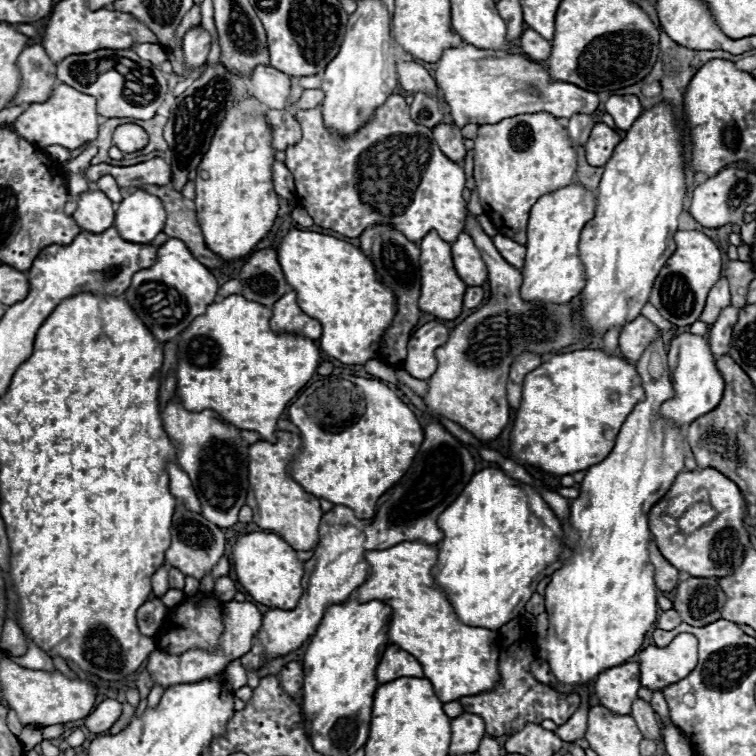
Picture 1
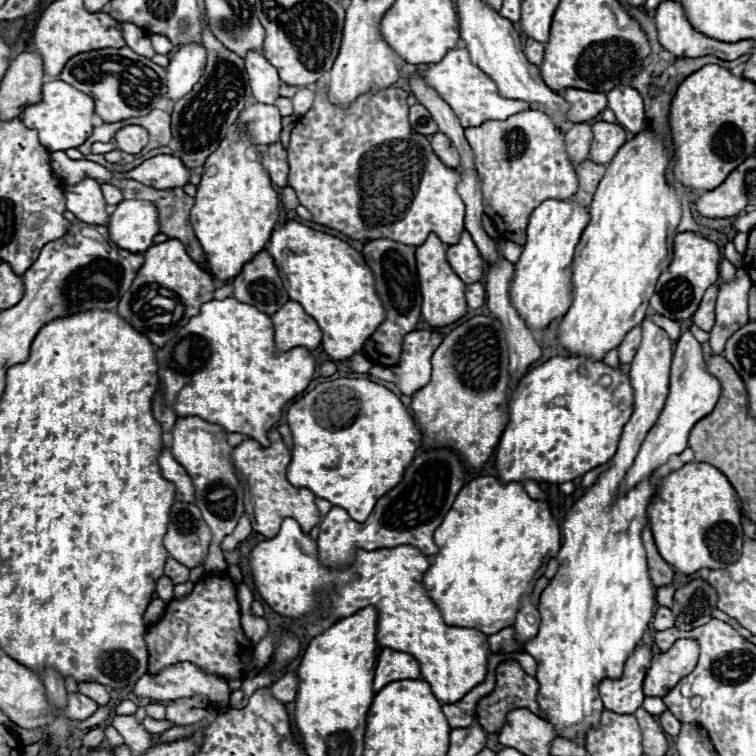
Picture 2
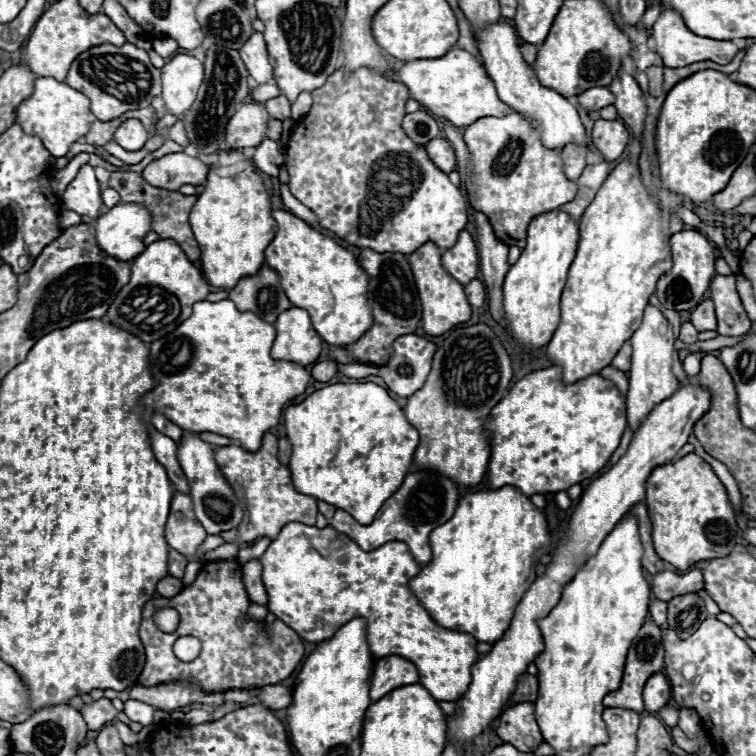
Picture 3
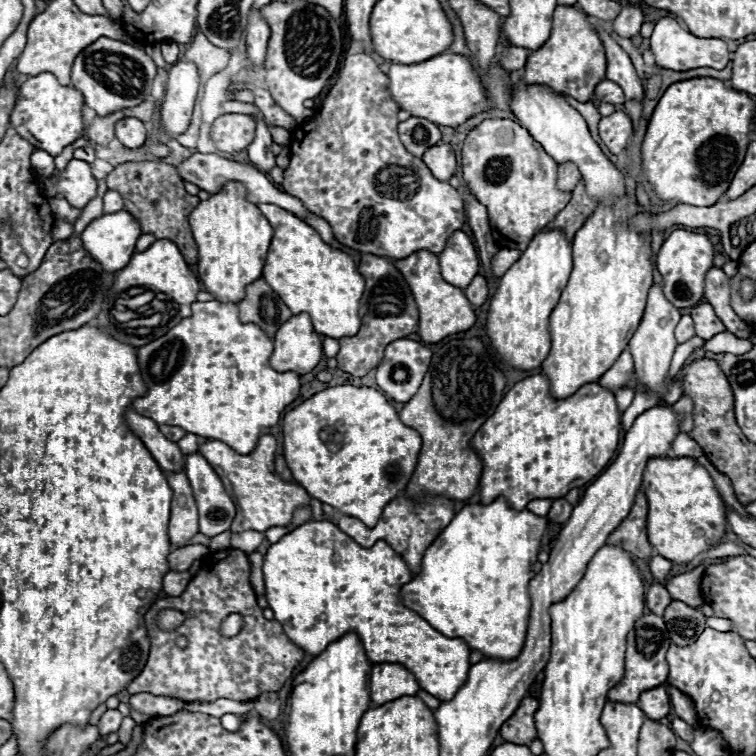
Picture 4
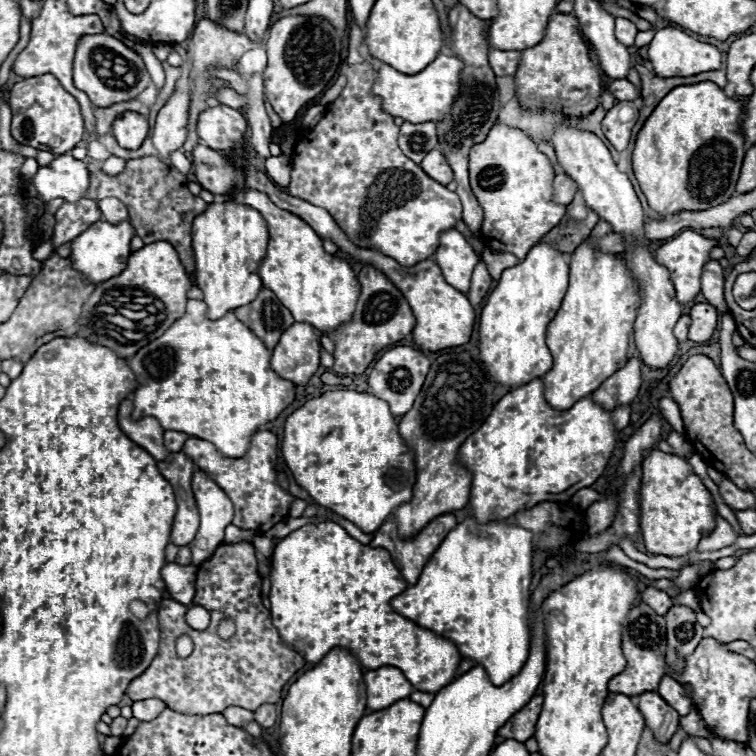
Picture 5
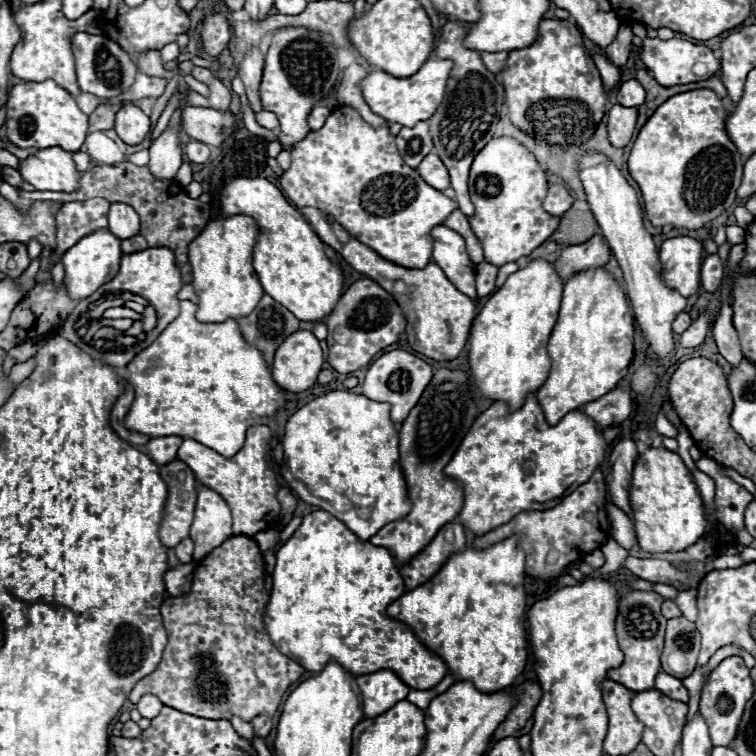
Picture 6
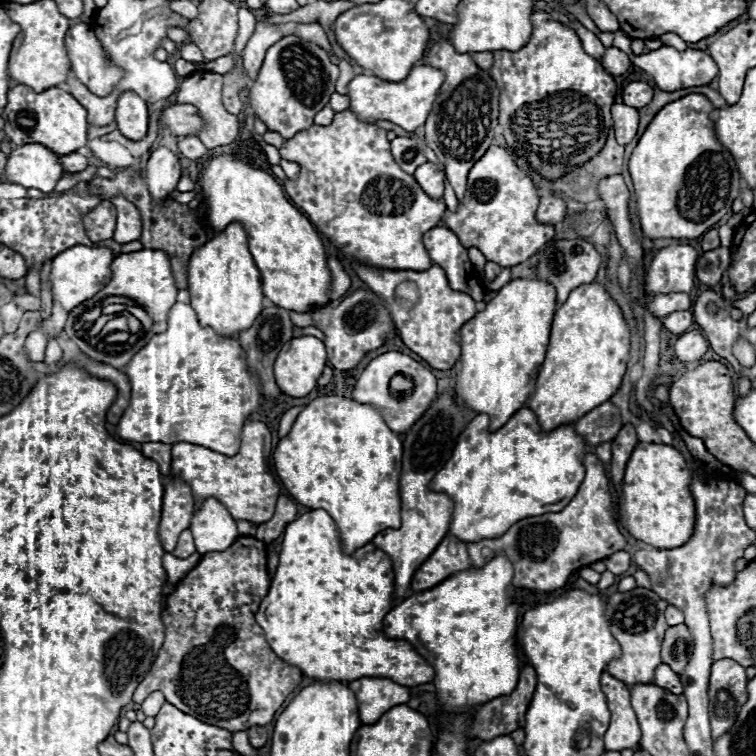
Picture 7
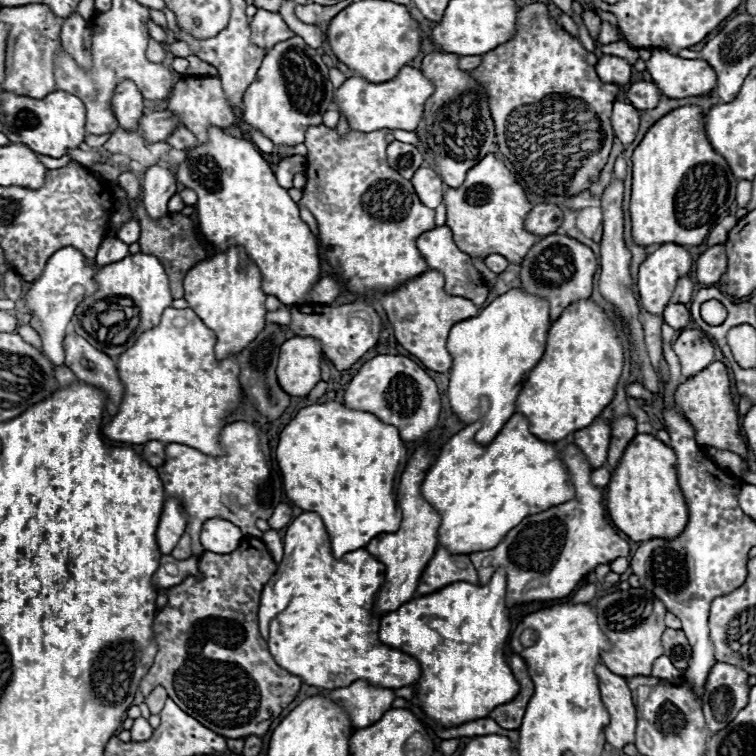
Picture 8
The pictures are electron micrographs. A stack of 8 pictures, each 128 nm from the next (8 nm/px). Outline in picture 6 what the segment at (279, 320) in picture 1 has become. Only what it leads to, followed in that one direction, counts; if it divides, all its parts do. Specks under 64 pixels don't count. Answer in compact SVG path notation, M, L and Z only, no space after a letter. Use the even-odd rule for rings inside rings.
M310 330L290 334L276 350L272 376L288 392L304 392L314 386L324 364L324 352Z

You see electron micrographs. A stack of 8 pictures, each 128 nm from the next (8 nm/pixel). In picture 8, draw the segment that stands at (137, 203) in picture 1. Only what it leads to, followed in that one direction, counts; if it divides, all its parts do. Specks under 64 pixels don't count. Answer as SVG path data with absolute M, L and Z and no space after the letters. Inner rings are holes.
M66 246L50 256L40 278L36 278L30 286L30 290L24 294L22 302L24 302L26 312L30 316L38 316L38 320L42 324L42 332L40 332L42 350L50 358L50 362L56 366L64 364L62 340L66 336L66 326L72 320L78 302L82 302L88 294L96 292L96 284L92 282L92 276L96 274L96 270L98 270L98 266L84 262L84 256L76 248Z

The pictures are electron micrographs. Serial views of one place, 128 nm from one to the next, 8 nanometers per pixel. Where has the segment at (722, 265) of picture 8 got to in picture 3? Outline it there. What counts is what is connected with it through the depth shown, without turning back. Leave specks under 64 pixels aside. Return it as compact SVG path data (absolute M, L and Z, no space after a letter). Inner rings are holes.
M716 274L710 282L710 298L716 304L718 334L720 336L744 336L752 322L736 292L736 278Z

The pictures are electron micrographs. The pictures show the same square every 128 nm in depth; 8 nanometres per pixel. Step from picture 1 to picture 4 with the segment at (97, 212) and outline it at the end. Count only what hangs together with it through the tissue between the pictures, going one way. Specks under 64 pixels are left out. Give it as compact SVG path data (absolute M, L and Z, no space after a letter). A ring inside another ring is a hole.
M76 158L64 170L42 178L40 184L46 198L62 194L74 208L84 208L96 196L96 178L90 172L90 164Z

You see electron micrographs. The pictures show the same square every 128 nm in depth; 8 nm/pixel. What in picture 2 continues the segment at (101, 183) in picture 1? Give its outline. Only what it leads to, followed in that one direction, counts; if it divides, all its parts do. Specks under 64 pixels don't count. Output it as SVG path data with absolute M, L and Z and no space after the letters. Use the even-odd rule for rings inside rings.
M102 184L102 192L104 192L106 204L118 204L118 202L122 202L122 192L116 186Z

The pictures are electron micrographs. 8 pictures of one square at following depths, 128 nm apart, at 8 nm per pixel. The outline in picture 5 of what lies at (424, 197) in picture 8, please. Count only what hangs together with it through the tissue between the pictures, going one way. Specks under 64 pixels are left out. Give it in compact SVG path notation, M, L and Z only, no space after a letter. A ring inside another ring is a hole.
M438 150L428 152L426 158L420 162L420 168L422 168L432 180L436 180L436 182L440 182L440 184L444 184L444 186L446 186L448 182L452 182L452 168L448 166L444 154L438 152Z

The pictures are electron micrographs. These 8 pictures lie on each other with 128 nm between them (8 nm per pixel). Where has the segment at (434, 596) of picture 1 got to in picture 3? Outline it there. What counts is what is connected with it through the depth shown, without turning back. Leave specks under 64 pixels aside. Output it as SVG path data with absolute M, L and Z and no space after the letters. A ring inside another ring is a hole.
M292 522L286 524L278 538L272 540L272 544L260 556L260 562L264 566L262 580L266 582L268 610L276 614L286 626L290 626L302 640L318 644L332 638L352 618L366 618L366 636L374 658L402 656L416 664L420 672L420 684L436 700L456 702L464 696L466 686L472 682L472 664L478 660L476 640L470 634L460 634L438 626L420 606L418 598L408 590L410 578L414 578L422 566L412 558L404 542L386 542L372 552L364 552L356 542L346 540L346 536L336 532L332 526L316 528Z

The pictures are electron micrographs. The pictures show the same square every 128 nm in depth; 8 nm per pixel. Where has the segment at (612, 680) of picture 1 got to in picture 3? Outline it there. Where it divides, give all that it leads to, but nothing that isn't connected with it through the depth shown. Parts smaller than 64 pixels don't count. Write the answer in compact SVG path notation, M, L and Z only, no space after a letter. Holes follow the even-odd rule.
M648 620L640 628L638 636L632 640L632 646L630 646L628 656L626 656L626 668L624 668L624 678L622 678L620 688L604 696L604 706L642 712L644 710L642 688L648 682L648 678L654 676L656 672L660 672L662 668L664 668L664 638L662 638L662 626L658 626L656 622Z

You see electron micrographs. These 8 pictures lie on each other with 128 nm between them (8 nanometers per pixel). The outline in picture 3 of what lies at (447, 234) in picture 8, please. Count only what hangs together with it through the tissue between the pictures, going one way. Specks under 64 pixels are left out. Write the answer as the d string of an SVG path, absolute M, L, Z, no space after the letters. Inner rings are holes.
M462 230L458 242L442 254L442 266L460 284L468 284L478 276L478 250L466 230Z

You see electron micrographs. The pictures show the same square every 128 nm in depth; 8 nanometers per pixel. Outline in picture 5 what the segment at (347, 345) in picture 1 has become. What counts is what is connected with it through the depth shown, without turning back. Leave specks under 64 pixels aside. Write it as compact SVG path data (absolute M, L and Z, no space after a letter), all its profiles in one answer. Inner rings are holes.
M246 190L240 202L258 210L268 224L268 250L258 266L264 288L276 294L276 298L292 312L296 322L312 324L322 332L334 330L342 322L348 322L352 318L352 310L360 292L350 264L326 254L322 248L322 238L302 218L278 208L264 192Z

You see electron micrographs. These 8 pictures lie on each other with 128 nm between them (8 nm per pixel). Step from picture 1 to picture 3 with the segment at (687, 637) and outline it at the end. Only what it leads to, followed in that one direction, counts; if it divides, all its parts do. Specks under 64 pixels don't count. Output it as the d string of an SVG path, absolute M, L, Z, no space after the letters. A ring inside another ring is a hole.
M658 672L644 686L644 708L646 712L660 712L670 700L670 682Z

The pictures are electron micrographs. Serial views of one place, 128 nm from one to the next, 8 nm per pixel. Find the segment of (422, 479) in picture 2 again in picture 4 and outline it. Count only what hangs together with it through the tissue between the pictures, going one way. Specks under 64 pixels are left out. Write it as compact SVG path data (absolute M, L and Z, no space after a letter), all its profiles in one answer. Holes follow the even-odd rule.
M398 496L384 508L384 514L380 516L380 520L374 528L366 528L360 520L350 518L350 516L342 516L338 526L342 532L346 532L350 538L354 538L356 543L364 548L370 548L376 540L388 542L400 556L406 558L410 572L416 576L420 572L420 562L422 562L426 548L452 522L452 514L454 514L454 502L450 502L448 498L428 498L424 504L414 506L408 498Z

